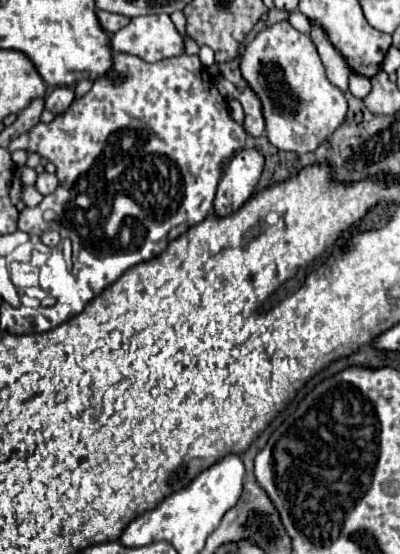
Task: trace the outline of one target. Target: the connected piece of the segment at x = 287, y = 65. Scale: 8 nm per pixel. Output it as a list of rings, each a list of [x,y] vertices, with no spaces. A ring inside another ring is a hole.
[[[285,20],[257,32],[247,44],[239,68],[247,88],[261,98],[267,138],[279,150],[297,154],[313,152],[337,130],[347,114],[347,100],[343,92],[329,82],[315,44],[307,34],[295,30]]]

